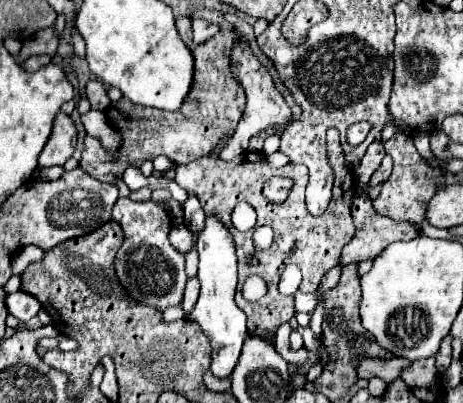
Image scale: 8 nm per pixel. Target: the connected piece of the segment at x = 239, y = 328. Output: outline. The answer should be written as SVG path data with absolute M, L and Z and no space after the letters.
M207 217L205 229L199 233L197 239L197 251L199 251L199 279L201 279L201 293L193 307L191 321L199 323L203 333L207 335L211 343L211 373L217 379L231 377L237 359L241 355L243 341L247 339L247 317L245 313L235 305L235 285L237 285L237 257L235 257L235 243L229 235L229 229L217 219Z

